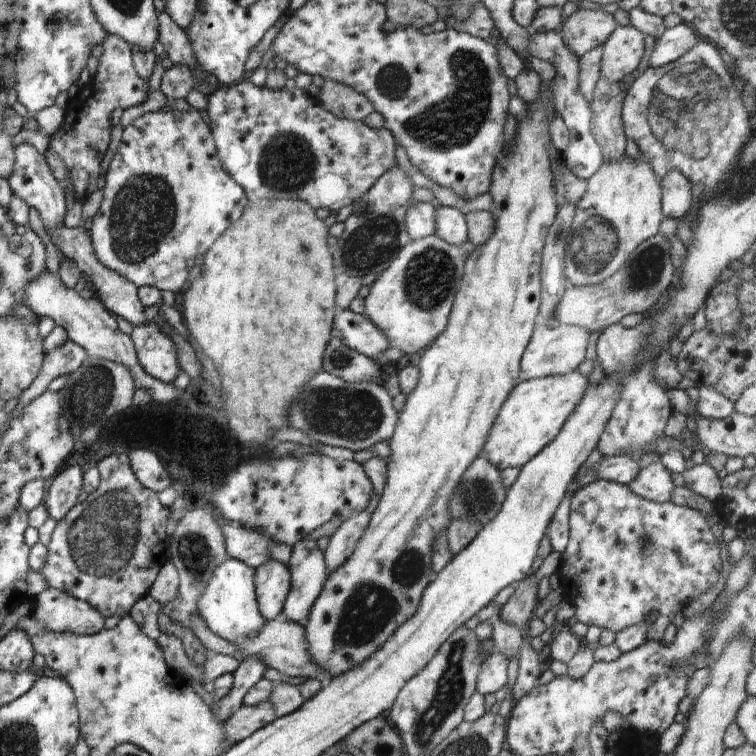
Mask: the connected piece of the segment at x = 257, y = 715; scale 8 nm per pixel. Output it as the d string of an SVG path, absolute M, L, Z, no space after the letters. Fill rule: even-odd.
M270 699L263 700L256 706L247 707L243 704L224 722L225 737L233 744L240 742L253 732L270 724L275 718L275 708Z

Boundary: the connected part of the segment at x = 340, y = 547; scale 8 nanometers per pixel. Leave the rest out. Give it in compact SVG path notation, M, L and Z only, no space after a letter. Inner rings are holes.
M367 511L352 513L329 538L323 552L328 575L339 569L351 557L370 519L371 514Z

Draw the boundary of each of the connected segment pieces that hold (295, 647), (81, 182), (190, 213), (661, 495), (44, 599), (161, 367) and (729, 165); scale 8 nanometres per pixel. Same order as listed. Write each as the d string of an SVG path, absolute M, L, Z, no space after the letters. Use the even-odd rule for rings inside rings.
M282 612L275 619L266 621L255 637L244 639L240 643L232 643L240 650L242 659L245 657L258 657L262 659L267 668L276 668L288 676L300 676L300 678L316 678L322 686L327 685L334 676L328 669L317 665L309 655L308 641L306 640L304 624L288 620Z
M108 33L102 43L102 56L90 80L73 93L64 110L65 119L61 128L49 138L45 148L52 149L62 160L70 175L76 199L84 201L97 190L96 182L100 174L100 162L110 142L110 114L118 107L122 110L138 106L148 96L148 82L135 71L131 46L118 35ZM74 121L74 124L70 122Z
M190 108L187 111L165 109L144 113L134 120L132 124L123 128L121 144L105 174L106 182L102 189L103 200L95 216L88 221L87 226L96 258L105 267L108 267L114 272L118 272L120 276L123 276L137 287L154 287L161 291L166 290L166 292L170 290L174 294L186 288L184 284L188 280L188 272L195 265L194 259L196 256L199 253L204 254L224 230L232 226L233 222L236 222L240 218L246 203L249 203L247 193L244 192L244 189L224 170L220 157L217 155L211 128L204 117L202 112L194 108Z
M658 460L640 470L629 487L639 497L657 503L665 503L671 500L672 491L675 487L670 474L671 472Z
M47 588L33 600L33 619L51 633L93 635L104 629L105 618L93 607L66 594Z
M155 320L136 325L130 336L142 368L158 380L173 383L181 370L173 338Z
M697 42L686 54L661 67L648 67L628 86L621 110L623 129L638 145L658 178L668 171L680 171L692 184L700 182L705 189L702 200L714 195L732 174L743 146L752 136L752 120L744 109L739 83L726 70L719 50L711 43Z

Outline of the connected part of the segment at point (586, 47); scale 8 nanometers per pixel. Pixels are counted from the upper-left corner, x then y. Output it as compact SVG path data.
M581 9L573 12L560 28L564 44L578 57L603 45L618 23L608 11Z

